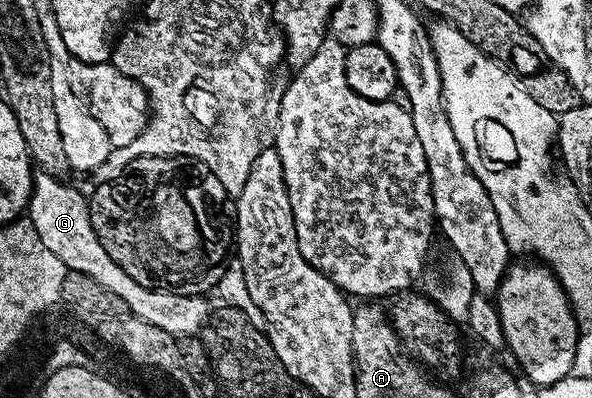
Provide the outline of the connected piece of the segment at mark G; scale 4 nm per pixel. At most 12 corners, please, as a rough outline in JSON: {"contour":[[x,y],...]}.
{"contour":[[42,171],[27,220],[66,270],[147,323],[196,334],[211,305],[135,283],[103,251],[86,194]]}

